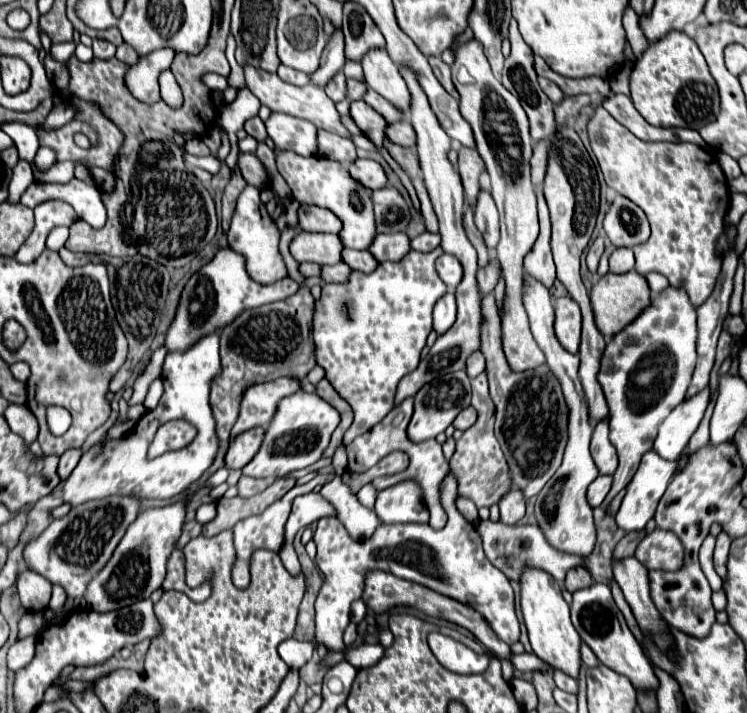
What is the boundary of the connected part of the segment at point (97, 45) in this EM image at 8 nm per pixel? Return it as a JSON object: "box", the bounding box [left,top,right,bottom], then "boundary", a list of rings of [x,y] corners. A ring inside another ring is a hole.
{"box":[92,40,116,60],"boundary":[[[94,40],[92,50],[94,50],[94,56],[100,60],[110,60],[116,54],[116,46],[112,46],[110,42],[104,42],[104,40]]]}

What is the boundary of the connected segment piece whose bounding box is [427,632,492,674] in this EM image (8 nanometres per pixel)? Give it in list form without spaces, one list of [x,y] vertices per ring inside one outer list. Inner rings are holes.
[[[432,632],[428,635],[428,644],[434,652],[434,656],[438,658],[438,662],[442,666],[446,666],[452,672],[458,674],[476,674],[476,672],[484,672],[490,656],[492,654],[476,654],[476,652],[468,652],[468,648],[450,637],[444,636],[439,632]]]

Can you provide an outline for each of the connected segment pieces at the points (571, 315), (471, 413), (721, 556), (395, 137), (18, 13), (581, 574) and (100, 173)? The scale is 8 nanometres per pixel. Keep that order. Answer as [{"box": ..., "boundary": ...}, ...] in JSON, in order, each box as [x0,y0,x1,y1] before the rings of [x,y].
[{"box":[554,298,582,354],"boundary":[[[558,298],[556,300],[556,320],[554,320],[554,332],[562,348],[566,348],[570,354],[578,354],[580,346],[580,326],[582,326],[582,316],[580,308],[572,298]]]},{"box":[452,406,476,430],"boundary":[[[468,406],[468,408],[464,408],[464,410],[454,418],[452,426],[458,428],[458,430],[468,430],[468,426],[472,426],[474,420],[476,420],[476,410],[472,410],[472,406]]]},{"box":[714,532,730,576],"boundary":[[[722,532],[716,538],[716,548],[714,548],[714,570],[724,576],[726,572],[726,560],[728,560],[728,550],[730,550],[730,536],[726,532]]]},{"box":[386,120,416,148],"boundary":[[[398,120],[398,122],[386,126],[386,140],[392,144],[410,148],[416,144],[416,134],[414,134],[412,124],[408,120]]]},{"box":[9,9,30,30],"boundary":[[[16,9],[9,13],[9,26],[15,30],[24,30],[30,24],[30,16],[23,9]]]},{"box":[564,568,592,592],"boundary":[[[572,568],[568,570],[566,578],[564,578],[564,588],[568,592],[576,592],[576,590],[582,590],[582,588],[588,588],[592,584],[592,578],[590,578],[590,572],[584,570],[584,568]]]},{"box":[92,168,114,192],"boundary":[[[92,168],[92,174],[94,174],[94,180],[98,184],[98,188],[102,192],[110,192],[112,186],[114,186],[114,178],[110,174],[110,170],[102,170],[102,168]]]}]

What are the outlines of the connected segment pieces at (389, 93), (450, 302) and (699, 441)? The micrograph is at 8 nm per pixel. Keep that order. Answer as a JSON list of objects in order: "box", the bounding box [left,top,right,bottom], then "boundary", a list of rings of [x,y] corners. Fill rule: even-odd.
[{"box":[362,50,410,114],"boundary":[[[372,50],[362,62],[366,84],[376,90],[382,98],[394,104],[398,110],[408,114],[410,110],[410,92],[400,76],[398,66],[388,58],[386,50]]]},{"box":[434,292,456,334],"boundary":[[[446,292],[434,306],[434,330],[444,334],[456,320],[456,298],[454,292]]]},{"box":[688,394,716,452],"boundary":[[[714,394],[714,398],[712,398],[712,402],[710,402],[710,406],[708,406],[708,410],[706,410],[706,414],[704,414],[700,426],[698,426],[698,430],[692,434],[692,438],[690,438],[690,442],[688,442],[688,452],[690,452],[690,450],[698,450],[700,446],[708,444],[708,422],[710,422],[710,416],[712,416],[712,406],[714,406],[714,402],[716,402],[716,394]]]}]

